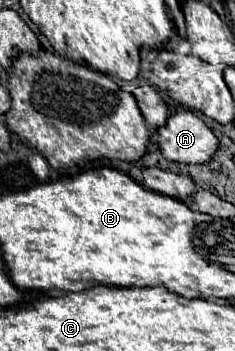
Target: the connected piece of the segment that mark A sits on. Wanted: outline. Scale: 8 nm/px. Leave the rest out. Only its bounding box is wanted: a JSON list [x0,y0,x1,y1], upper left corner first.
[157,111,219,163]

